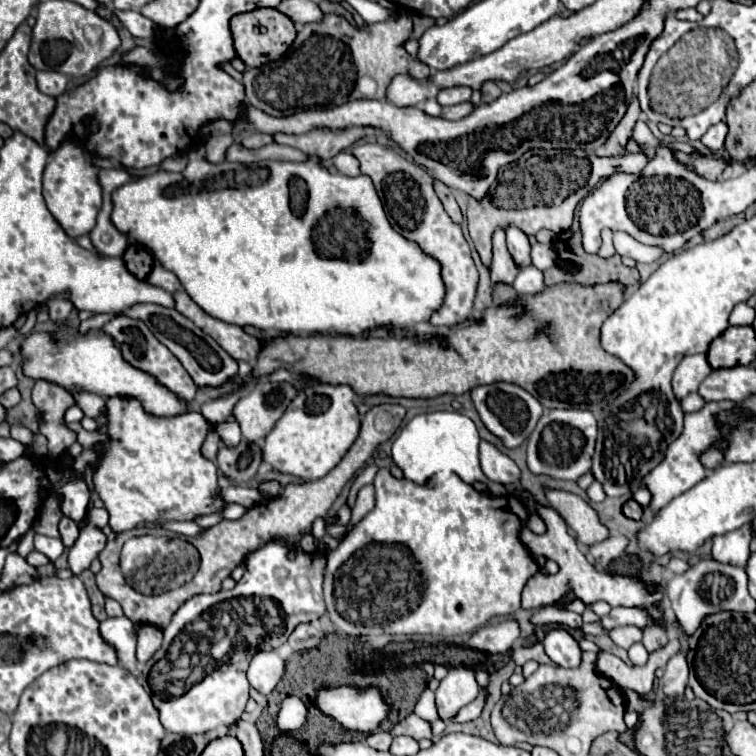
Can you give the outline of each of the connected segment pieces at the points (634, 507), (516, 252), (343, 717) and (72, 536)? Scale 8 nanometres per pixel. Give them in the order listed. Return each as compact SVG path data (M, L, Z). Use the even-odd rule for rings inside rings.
M629 499L625 505L623 505L623 513L627 515L627 517L631 517L631 519L641 519L641 515L643 515L643 507L637 503L637 501L633 501L633 499Z
M507 227L507 245L509 253L521 261L521 267L527 267L529 261L529 237L519 227Z
M349 685L333 687L333 689L321 689L321 693L317 693L317 707L325 715L337 719L345 729L361 731L361 733L375 733L379 729L381 721L387 717L387 711L389 711L379 689L369 687L369 689L361 691L361 689L349 687Z
M62 517L59 521L59 533L61 533L61 541L63 541L63 545L69 549L75 541L77 541L77 537L79 537L80 530L77 529L77 523L75 521L71 521L69 517Z

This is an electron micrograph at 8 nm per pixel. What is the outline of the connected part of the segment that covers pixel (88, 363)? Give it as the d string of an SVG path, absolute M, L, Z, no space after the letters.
M91 329L89 333L75 335L67 341L57 341L53 333L31 333L23 339L19 355L23 363L23 375L35 381L49 381L71 393L89 391L105 399L137 399L143 409L155 417L177 417L187 411L187 403L181 397L161 385L153 375L127 363L113 337L101 329Z

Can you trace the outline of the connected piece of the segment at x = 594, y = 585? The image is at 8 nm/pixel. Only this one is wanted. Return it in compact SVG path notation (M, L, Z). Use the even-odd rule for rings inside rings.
M523 491L525 499L529 505L535 505L539 511L539 517L545 521L547 525L547 533L545 535L535 535L529 529L521 529L519 539L521 543L537 557L547 557L553 559L559 565L557 575L547 575L543 577L543 583L527 583L525 589L529 589L531 593L527 593L527 597L531 599L523 599L521 605L523 609L533 609L533 607L543 607L543 605L553 605L563 593L573 591L585 605L593 605L595 601L607 601L611 607L639 607L645 609L649 613L649 617L653 619L655 625L665 627L667 619L665 619L665 589L663 585L655 585L653 589L641 579L641 577L629 577L629 575L611 574L601 572L595 569L594 565L585 559L585 555L579 551L575 537L569 533L567 525L563 523L561 515L551 509L551 507L541 507L537 505L531 495L527 491ZM569 581L573 581L573 585L569 585Z

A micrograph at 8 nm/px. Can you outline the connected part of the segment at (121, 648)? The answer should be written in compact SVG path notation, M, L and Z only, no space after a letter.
M115 617L101 623L99 633L105 643L109 643L119 659L119 665L127 671L131 671L135 677L139 677L137 671L137 659L135 659L135 625L127 617Z

